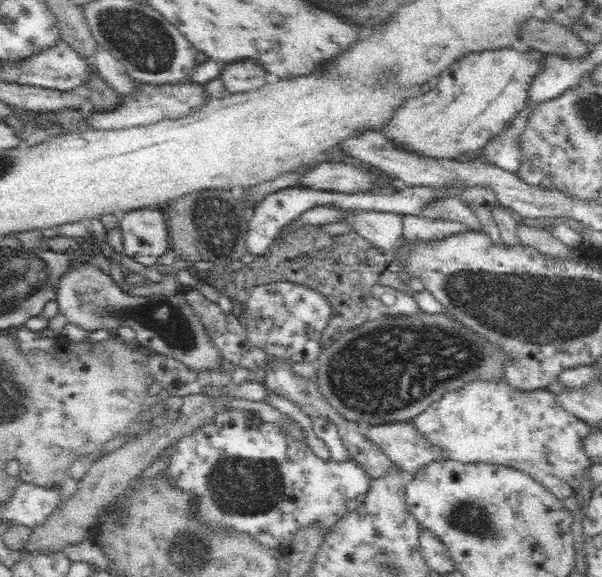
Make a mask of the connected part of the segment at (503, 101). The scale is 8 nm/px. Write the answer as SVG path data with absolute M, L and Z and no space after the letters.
M485 51L477 55L469 55L455 63L449 71L443 71L439 83L433 85L435 89L418 97L410 97L405 107L395 115L391 125L384 131L397 143L410 147L425 155L447 156L452 159L462 152L479 152L481 147L495 137L503 127L524 107L529 83L534 74L540 69L539 55L522 55L517 51Z

